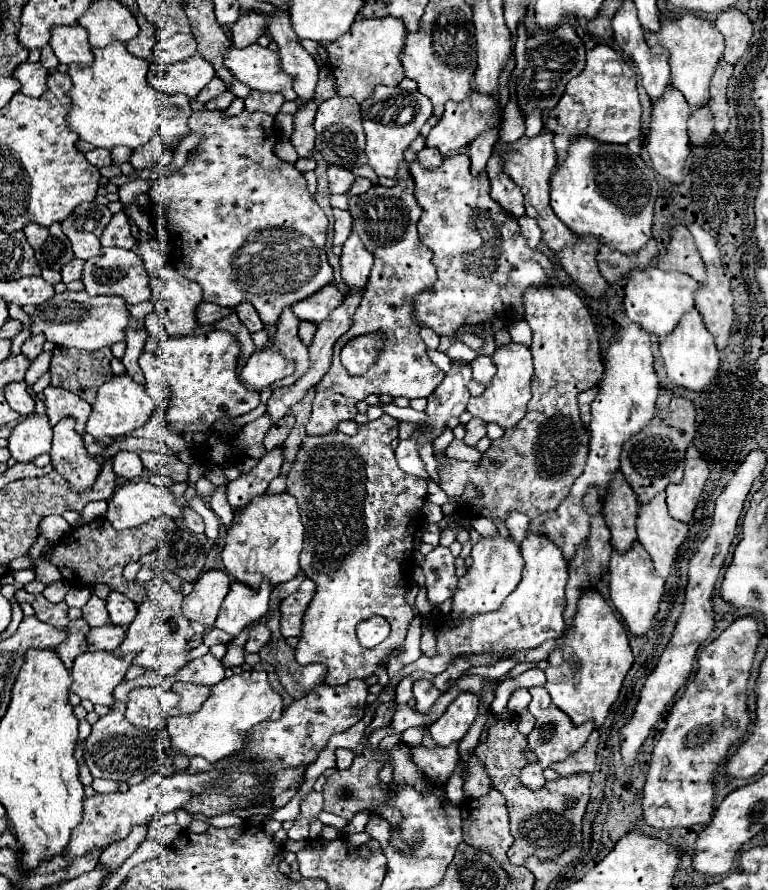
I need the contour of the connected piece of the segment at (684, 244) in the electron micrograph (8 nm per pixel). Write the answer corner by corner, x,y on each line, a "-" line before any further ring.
675,226
671,230
671,242
667,246
667,254
659,260
657,266
665,272
671,272
671,270
685,272
691,278
695,278
699,284
707,280
701,254
697,252
695,240
685,226

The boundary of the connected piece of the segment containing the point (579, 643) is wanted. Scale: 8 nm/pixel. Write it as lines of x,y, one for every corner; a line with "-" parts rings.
591,590
581,596
569,634
547,662
545,688
551,694
553,704
563,710
575,726
591,720
595,728
599,728
619,698
623,680
633,664
627,630
599,592

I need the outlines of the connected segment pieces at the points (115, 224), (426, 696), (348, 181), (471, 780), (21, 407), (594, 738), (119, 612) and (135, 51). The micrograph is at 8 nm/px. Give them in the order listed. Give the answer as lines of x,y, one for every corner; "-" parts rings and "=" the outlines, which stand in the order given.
123,210
113,214
111,222
103,230
101,246
121,246
121,248
127,248
127,250
137,248
137,240
131,234
131,222
129,222
129,218
125,216
=
415,680
413,682
413,698
415,698
415,708
421,712
421,714
429,714
433,704
437,702
437,698
441,696
443,692
433,688
433,684
429,680
=
333,164
329,166
327,176
329,176
329,184
331,184
331,194
347,194
355,180
355,176
349,170
345,170
341,166
333,166
=
471,756
469,760
469,778
465,780
465,798
481,798
485,792
489,792
491,788
491,780
483,768
483,764
479,764
479,760
475,756
=
13,382
5,388
5,398
13,410
19,412
23,418
35,412
35,400
27,390
25,382
=
593,730
589,740
585,742
585,746
581,750
577,750
575,754
571,754
567,760
553,764
553,770
559,776
573,776
577,772
589,772
591,774
595,770
597,746
599,746
599,732
=
111,592
107,598
107,610
109,610
109,620
115,626
129,628
129,624
137,616
137,604
131,602
127,596
121,592
=
135,14
135,16
137,16
137,24
139,24
141,30
139,30
137,38
133,38
133,40
127,42
127,50
133,56
137,56
137,58
153,62
153,48
157,44
157,40
155,40
155,28
143,16
139,16
139,14

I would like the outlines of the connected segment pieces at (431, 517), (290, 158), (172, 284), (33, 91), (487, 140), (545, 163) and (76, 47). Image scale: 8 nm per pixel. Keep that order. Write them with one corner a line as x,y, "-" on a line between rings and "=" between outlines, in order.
426,500
422,508
423,516
429,523
438,523
444,518
440,506
436,506
429,500
=
287,138
277,140
277,144
275,144
275,154
277,154
281,160
291,162
291,164
295,164
297,158
299,158
297,152
295,152
295,148
293,148
293,144
291,144
291,140
287,140
=
157,268
155,272
149,274
151,276
151,300
155,304
155,312
161,318
163,328
167,330
169,336
189,336
197,332
197,318
195,318
195,310
197,306
203,302
203,292
201,286
193,280
183,278
175,268
=
25,62
15,70
13,78
17,78
21,82
21,92
23,94
37,98
37,96
45,94
45,84
47,84
47,78
49,78
49,70
43,68
39,62
37,64
=
491,130
491,132
481,134
477,140
473,140
473,144
469,144
467,154
469,154
469,160
471,160
473,176
479,176
485,170
487,160
491,156
491,148
493,148
495,142
497,142
497,130
495,132
=
537,134
533,138
519,138
515,144
505,146
505,174
509,174
517,186
521,188
523,196
525,196
525,210
527,216
533,216
539,222
539,228
543,230
543,240
549,246
551,252
559,254
561,250
565,250
567,246
573,246
579,242
579,238
565,228
565,224
555,216
555,212
549,206
549,192
551,192
551,174
557,166
557,156
555,156
555,148
553,148
553,134
=
55,26
51,34
51,48
61,64
85,64
89,66
93,62
91,44
87,42
87,32
81,26

